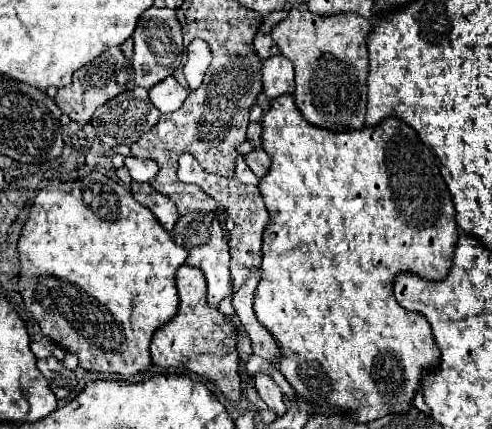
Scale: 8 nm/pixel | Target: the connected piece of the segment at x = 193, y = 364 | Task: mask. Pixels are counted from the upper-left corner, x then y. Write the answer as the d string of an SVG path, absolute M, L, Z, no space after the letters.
M181 265L175 275L179 291L179 311L177 315L161 325L151 341L151 359L159 367L185 367L193 373L219 385L223 395L237 403L241 399L241 379L239 379L239 353L237 353L237 331L235 325L219 309L207 305L207 285L203 271L199 267Z

